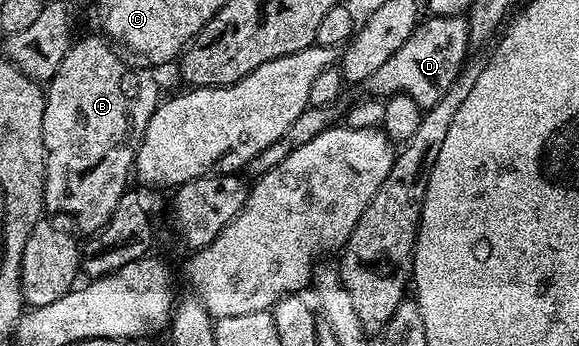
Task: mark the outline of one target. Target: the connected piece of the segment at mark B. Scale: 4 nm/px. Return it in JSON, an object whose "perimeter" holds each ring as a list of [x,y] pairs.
{"perimeter":[[[102,35],[99,36],[87,36],[84,40],[76,39],[72,43],[71,48],[65,54],[65,58],[61,58],[61,66],[57,66],[57,74],[53,74],[53,78],[46,85],[45,99],[43,101],[43,141],[45,142],[45,150],[47,151],[43,203],[48,213],[64,212],[65,215],[72,216],[75,219],[76,226],[81,231],[87,232],[86,234],[100,232],[109,222],[109,218],[113,218],[113,210],[117,210],[117,202],[121,202],[123,193],[128,191],[129,184],[127,184],[127,179],[132,179],[133,176],[135,149],[141,146],[143,135],[149,126],[149,118],[153,118],[153,110],[161,103],[159,84],[155,81],[154,74],[151,73],[154,71],[147,66],[134,68],[133,65],[126,64],[115,53],[117,51],[116,45],[110,39],[104,38]]]}

